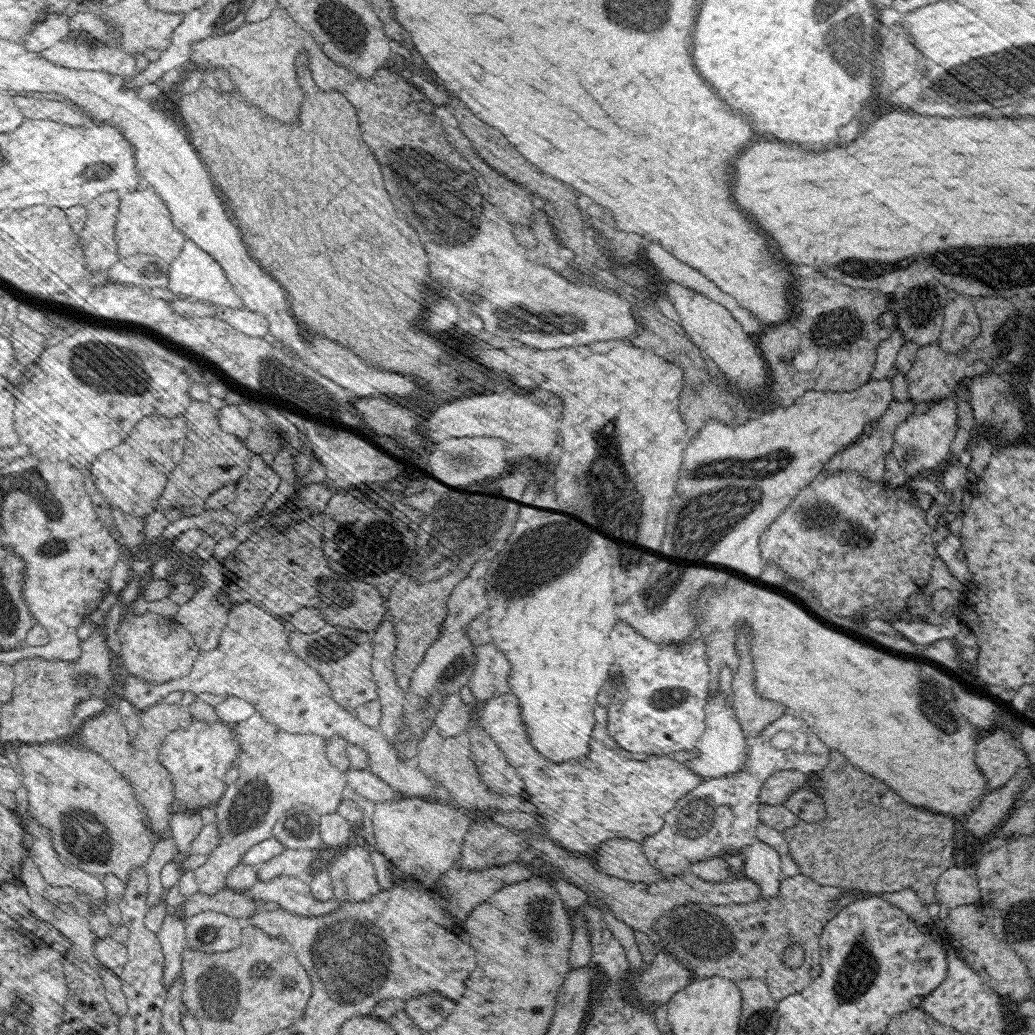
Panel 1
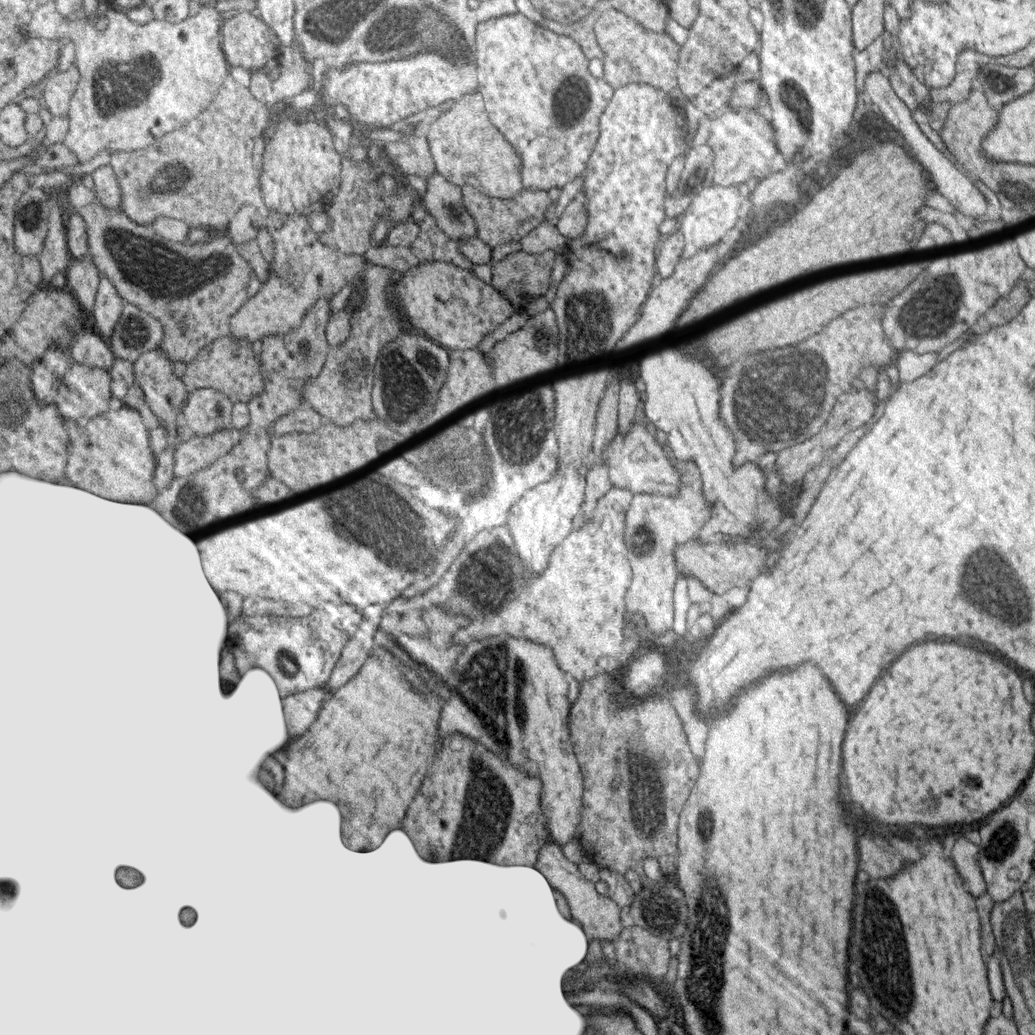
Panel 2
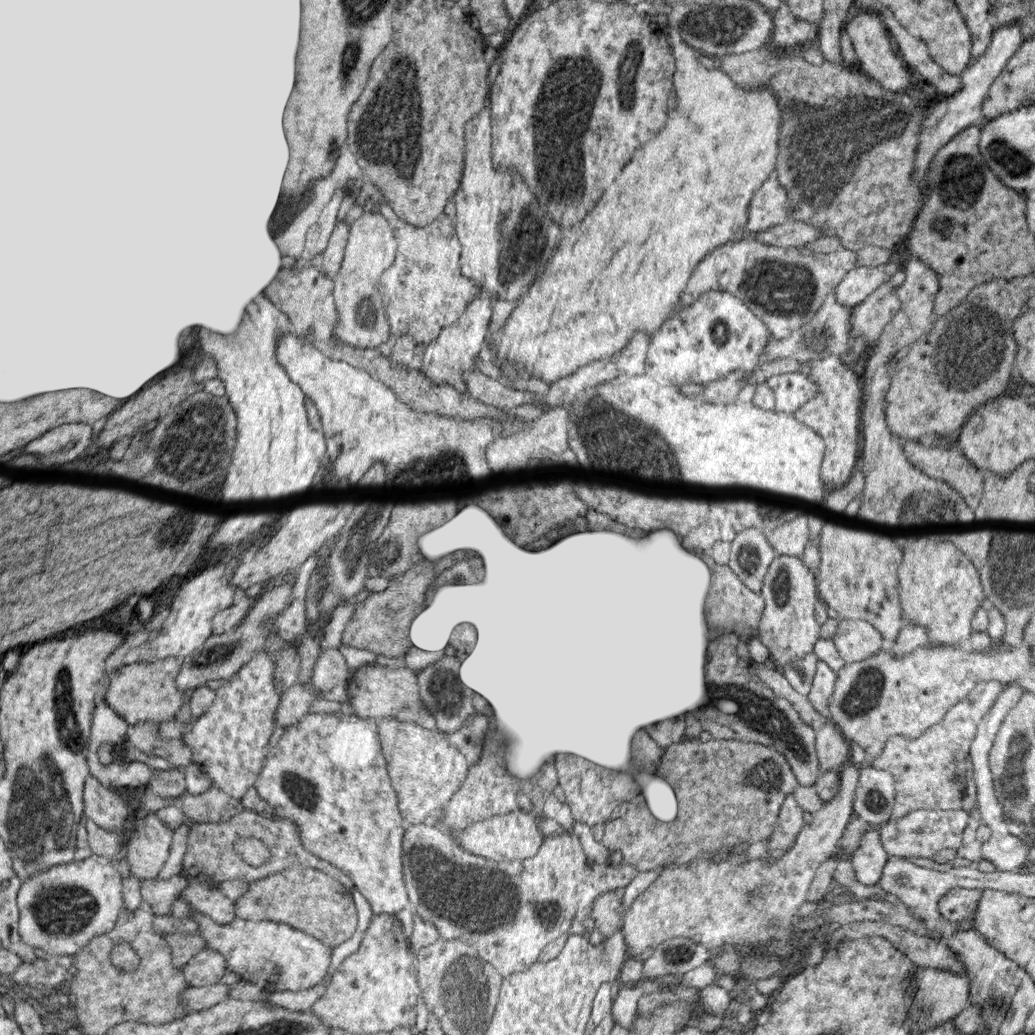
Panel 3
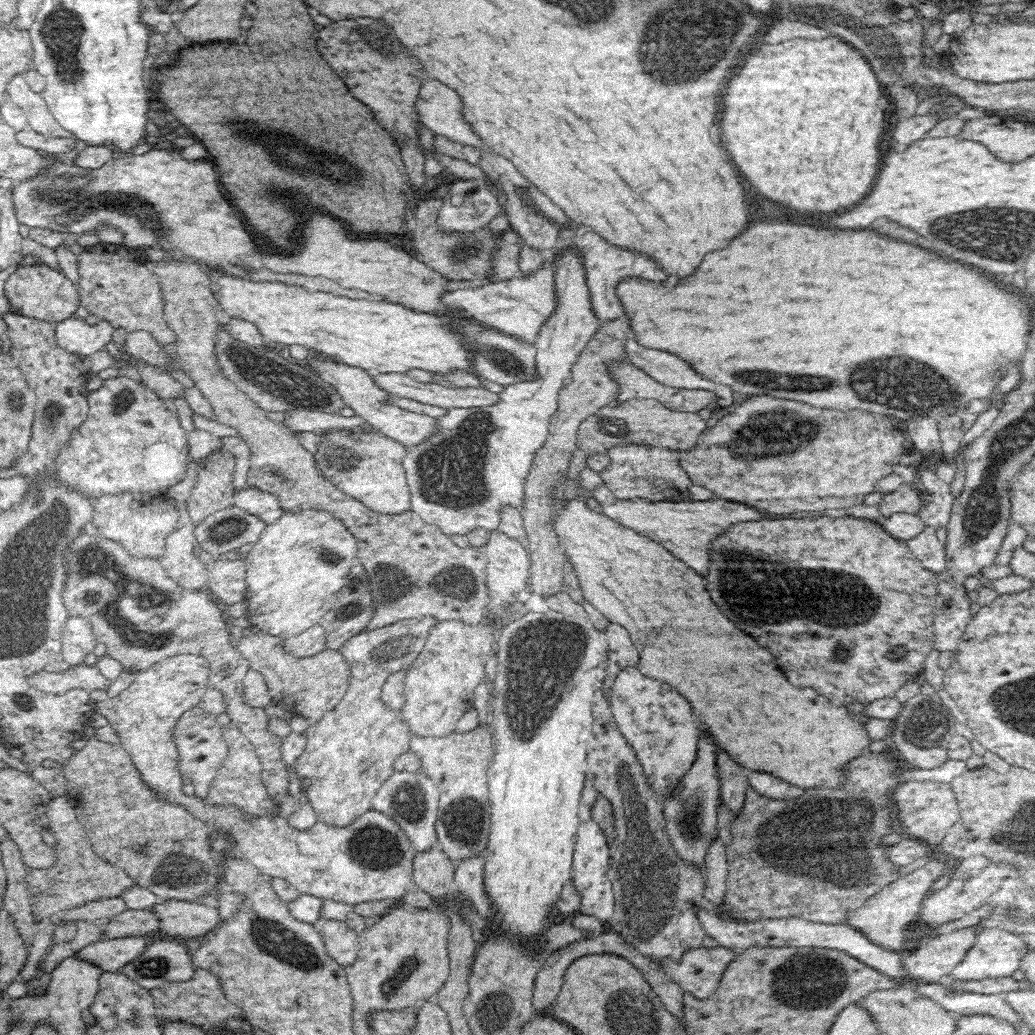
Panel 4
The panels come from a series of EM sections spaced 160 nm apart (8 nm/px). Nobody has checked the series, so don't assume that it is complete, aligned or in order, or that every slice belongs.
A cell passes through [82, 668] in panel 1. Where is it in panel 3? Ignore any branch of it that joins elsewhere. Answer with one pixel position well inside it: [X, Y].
[606, 912]

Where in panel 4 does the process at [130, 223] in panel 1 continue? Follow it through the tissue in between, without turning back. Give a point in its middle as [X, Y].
[418, 571]

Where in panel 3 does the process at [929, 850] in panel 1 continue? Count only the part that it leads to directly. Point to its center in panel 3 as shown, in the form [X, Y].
[847, 150]

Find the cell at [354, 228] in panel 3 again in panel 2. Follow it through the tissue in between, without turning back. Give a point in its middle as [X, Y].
[653, 525]

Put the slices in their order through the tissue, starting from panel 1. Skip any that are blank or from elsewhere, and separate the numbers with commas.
1, 2, 3, 4

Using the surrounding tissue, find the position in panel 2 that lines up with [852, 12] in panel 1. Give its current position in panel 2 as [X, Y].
[956, 822]

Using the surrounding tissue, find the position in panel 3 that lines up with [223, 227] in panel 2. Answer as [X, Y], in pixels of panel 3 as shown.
[693, 726]

